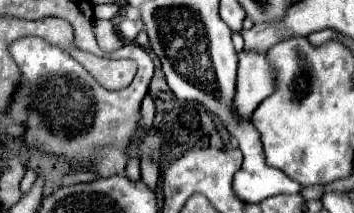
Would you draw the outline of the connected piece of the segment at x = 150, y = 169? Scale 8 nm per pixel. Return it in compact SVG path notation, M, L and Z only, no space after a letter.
M143 160L141 162L141 180L147 184L147 188L151 188L153 192L157 192L159 172L157 172L157 166L151 160Z

